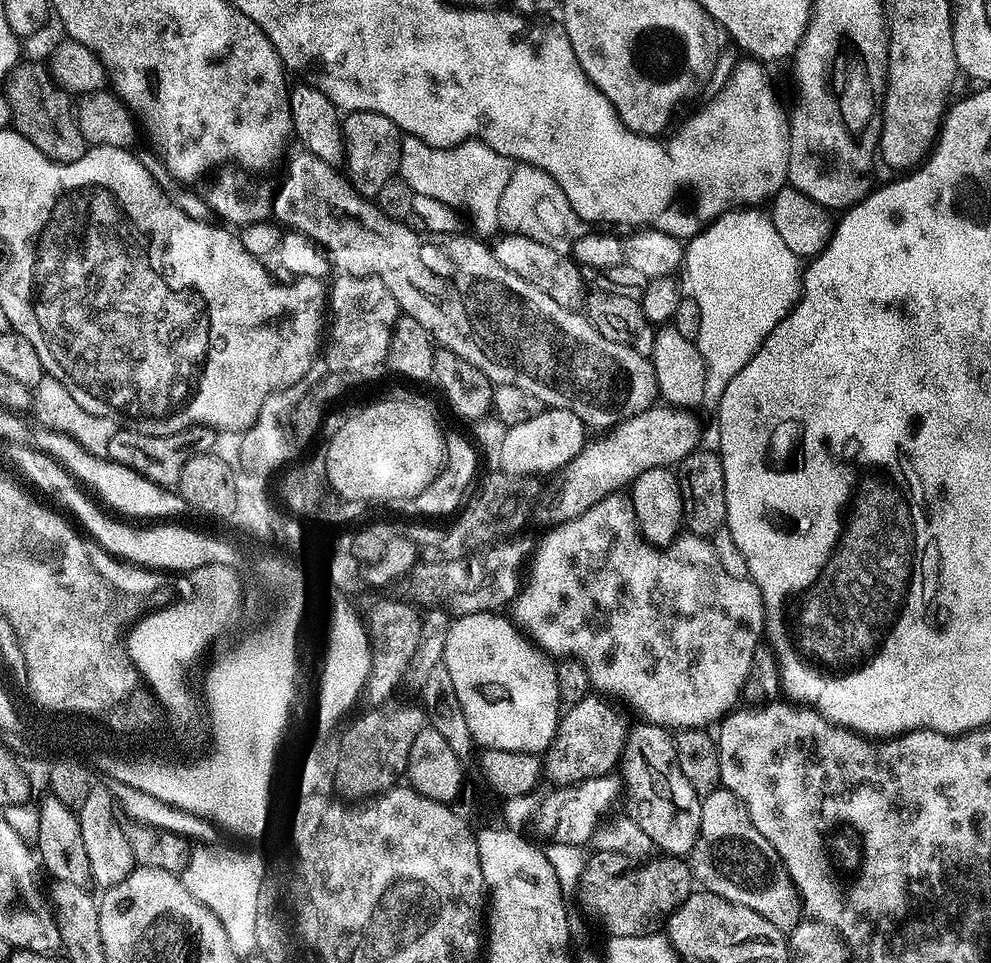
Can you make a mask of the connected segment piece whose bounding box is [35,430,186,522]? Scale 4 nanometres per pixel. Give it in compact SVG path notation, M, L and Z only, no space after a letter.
M47 430L48 432L38 432L35 437L41 451L48 453L60 463L69 475L75 477L85 489L97 492L95 495L101 501L105 500L110 507L121 517L141 516L144 522L156 522L161 518L176 518L180 511L185 511L184 499L172 488L164 488L160 484L155 484L146 479L142 474L138 474L134 469L127 468L121 464L115 464L113 460L102 456L90 454L74 438L70 438L65 432Z

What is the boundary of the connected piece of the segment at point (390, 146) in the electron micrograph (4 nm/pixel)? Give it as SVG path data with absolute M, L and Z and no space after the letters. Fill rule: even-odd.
M350 112L343 117L344 158L346 175L352 188L360 196L374 198L388 180L400 170L400 142L402 133L386 114L377 112Z

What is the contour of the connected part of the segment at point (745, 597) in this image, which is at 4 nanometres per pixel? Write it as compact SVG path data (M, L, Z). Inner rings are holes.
M609 494L600 500L599 503L593 505L592 508L588 508L586 512L577 516L573 520L569 520L563 524L557 524L544 536L544 541L537 546L536 552L531 553L530 556L530 568L532 564L532 573L527 573L526 583L521 587L520 593L516 595L515 600L510 605L511 615L514 617L515 623L519 625L525 633L528 633L531 637L534 637L539 644L539 647L543 648L549 656L553 658L559 658L559 656L580 656L581 663L585 666L588 673L589 685L597 693L603 694L605 697L619 696L620 699L625 700L626 703L630 704L637 712L638 715L644 716L649 724L662 724L669 730L679 730L682 728L704 728L705 726L715 725L717 722L724 719L729 712L733 711L737 707L738 701L741 699L744 691L745 684L748 683L754 665L757 663L758 657L756 657L756 647L759 646L760 640L765 639L766 636L766 617L764 615L764 603L762 602L762 594L760 593L760 587L753 582L748 576L742 578L734 578L734 574L730 574L729 571L722 566L722 562L718 560L718 554L714 554L714 546L712 545L711 539L707 536L694 536L691 534L681 534L677 536L676 541L668 545L667 549L657 548L655 544L648 543L644 539L644 535L640 532L640 524L636 521L636 515L634 514L634 506L632 505L631 499L624 494Z

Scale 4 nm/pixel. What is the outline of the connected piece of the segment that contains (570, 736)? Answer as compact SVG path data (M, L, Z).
M592 692L571 705L561 717L557 745L550 748L546 756L552 763L554 779L567 778L564 780L567 783L579 784L590 777L607 776L619 765L630 728L610 703L603 695Z

